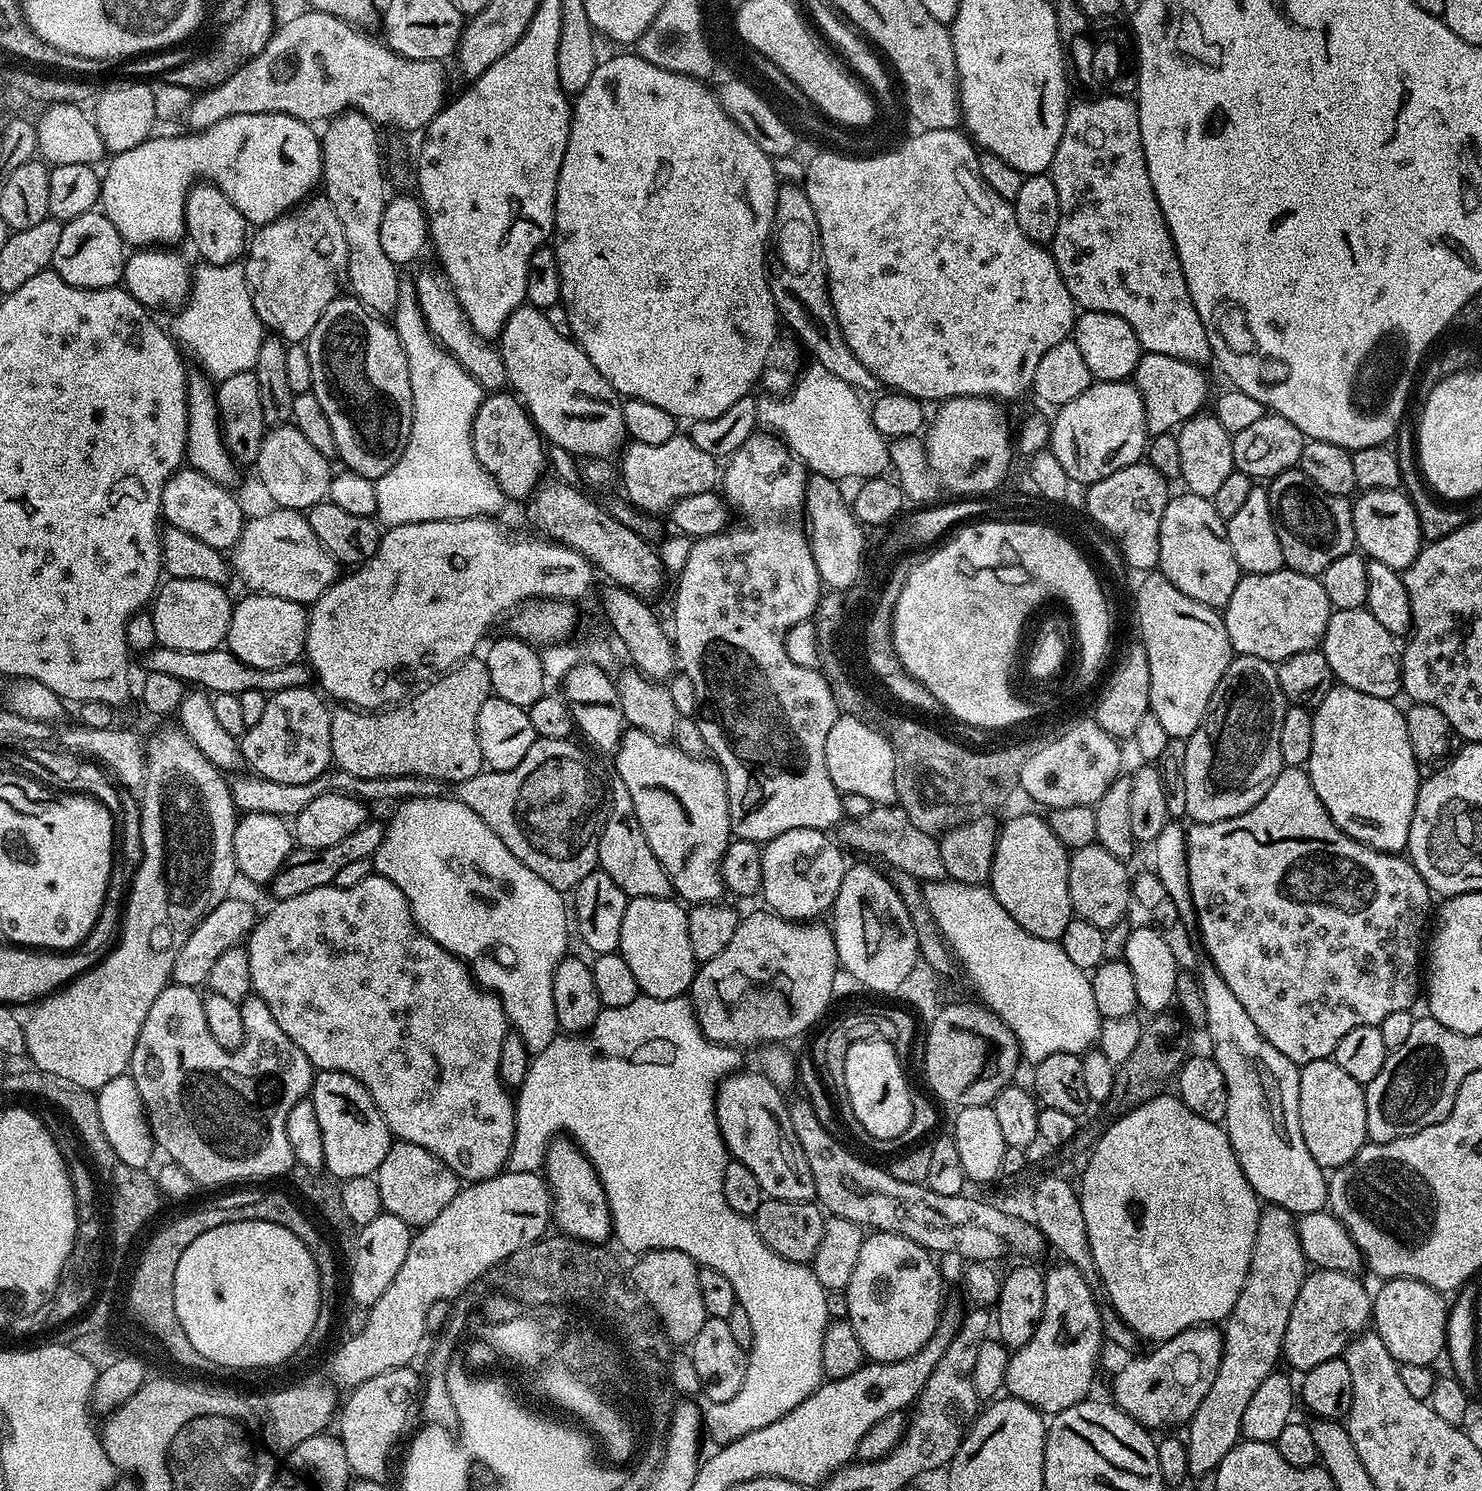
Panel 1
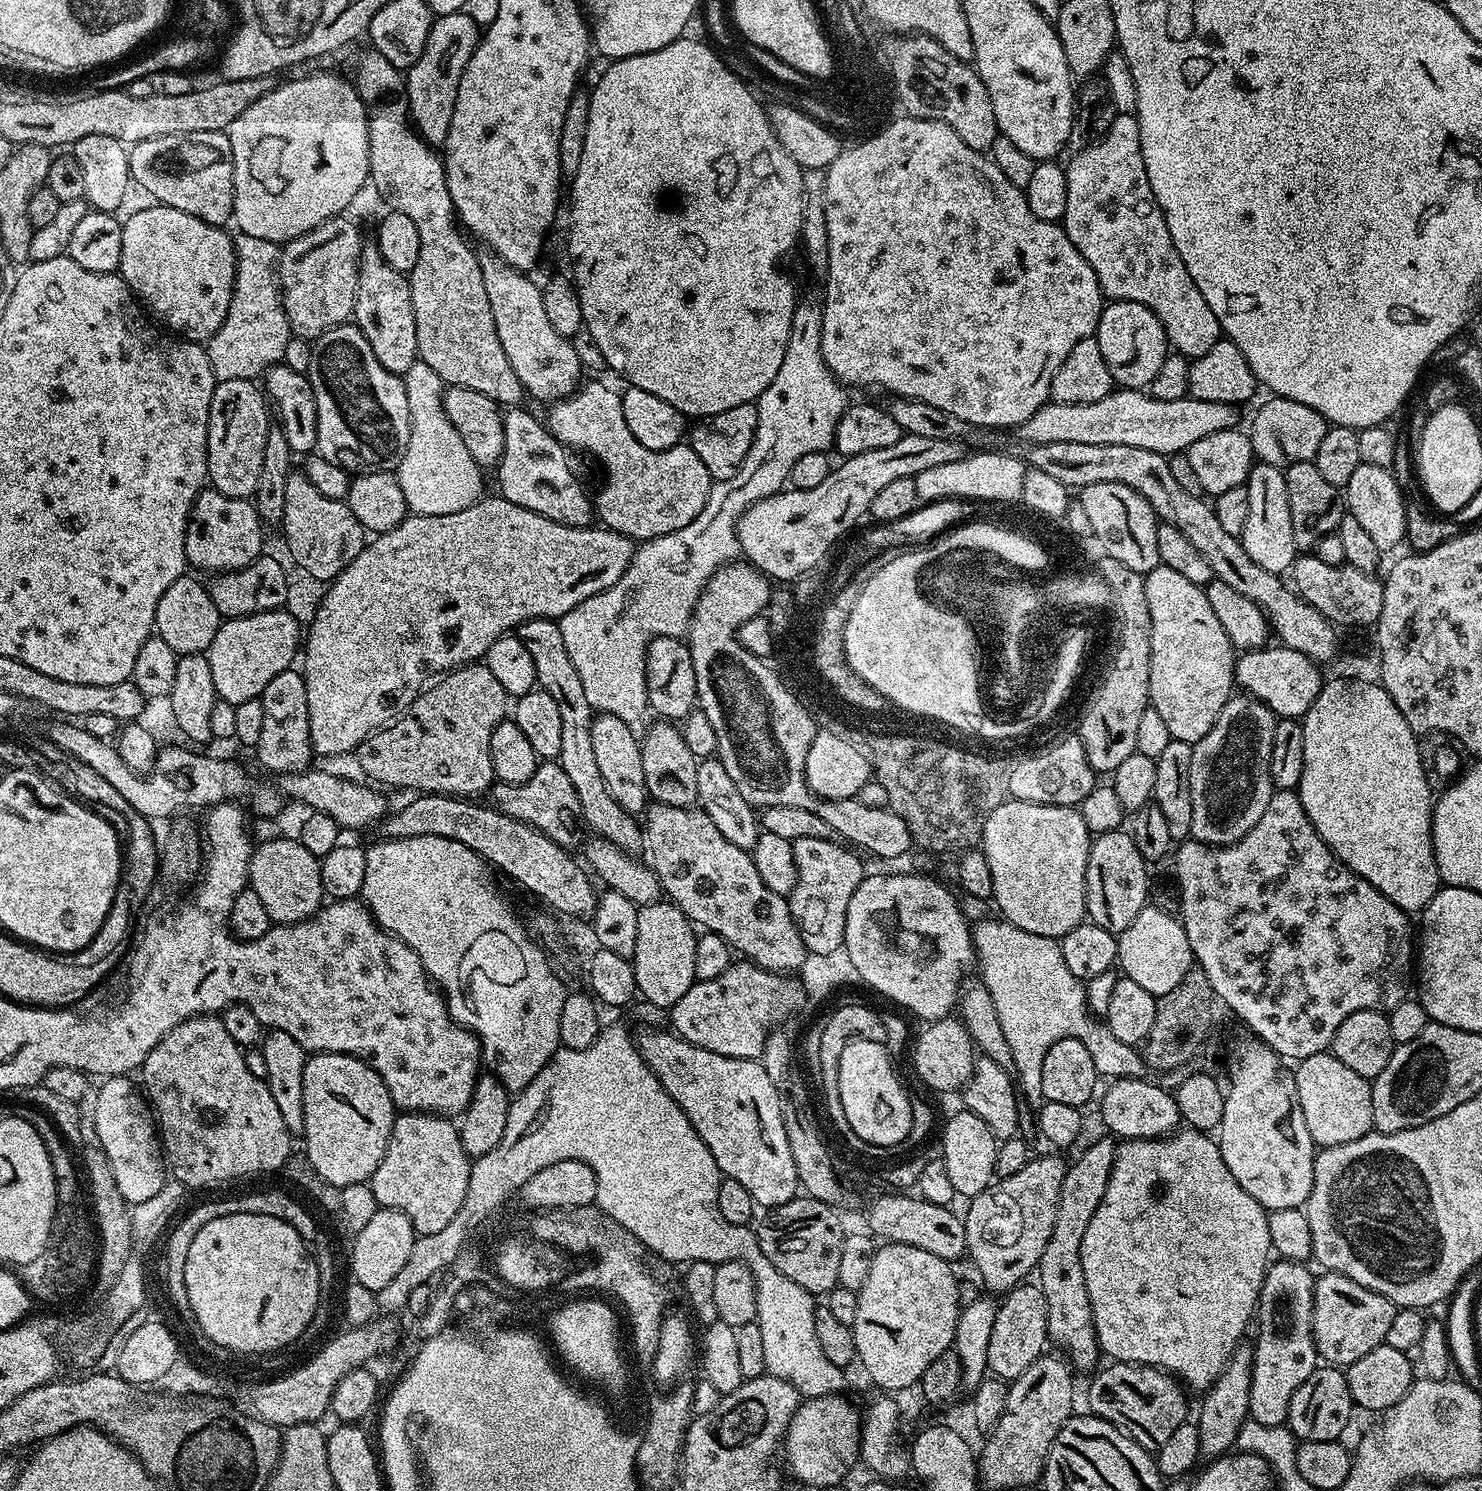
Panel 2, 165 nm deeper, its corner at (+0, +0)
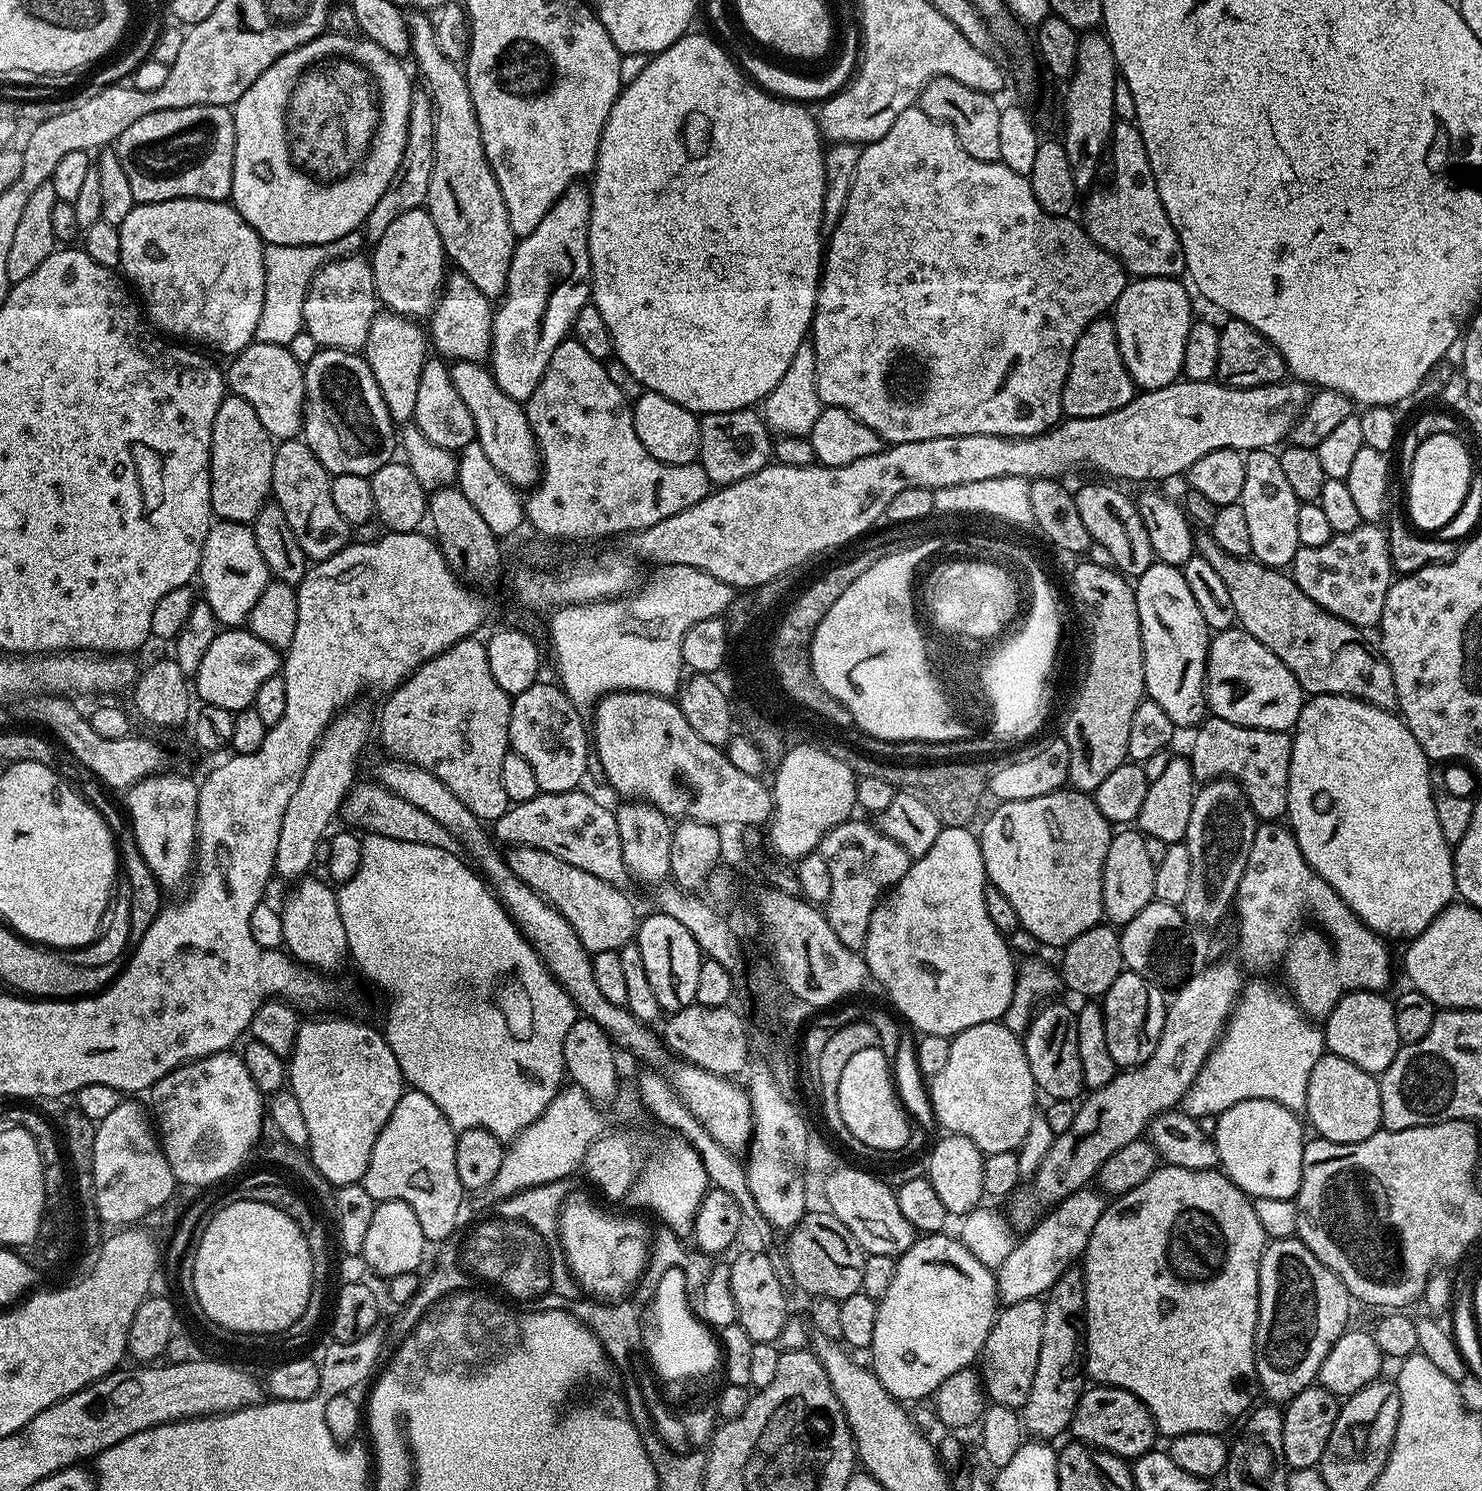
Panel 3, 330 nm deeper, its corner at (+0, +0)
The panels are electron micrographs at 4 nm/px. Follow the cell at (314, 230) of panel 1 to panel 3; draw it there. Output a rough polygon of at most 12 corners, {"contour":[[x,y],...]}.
{"contour":[[357,254],[308,283],[304,331],[321,348],[363,349],[378,311]]}

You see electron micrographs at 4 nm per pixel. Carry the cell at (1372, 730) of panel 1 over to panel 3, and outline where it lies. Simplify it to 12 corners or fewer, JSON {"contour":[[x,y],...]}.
{"contour":[[1312,696],[1286,820],[1379,936],[1457,895],[1428,755],[1396,712]]}

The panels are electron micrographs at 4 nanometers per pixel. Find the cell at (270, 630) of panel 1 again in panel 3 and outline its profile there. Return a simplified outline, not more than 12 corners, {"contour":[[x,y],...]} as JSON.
{"contour":[[243,627],[217,631],[194,692],[233,714],[255,705],[282,656]]}

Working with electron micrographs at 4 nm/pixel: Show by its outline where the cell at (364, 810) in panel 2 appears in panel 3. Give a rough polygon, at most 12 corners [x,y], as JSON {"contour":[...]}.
{"contour":[[378,782],[341,806],[347,827],[463,859],[450,830]]}

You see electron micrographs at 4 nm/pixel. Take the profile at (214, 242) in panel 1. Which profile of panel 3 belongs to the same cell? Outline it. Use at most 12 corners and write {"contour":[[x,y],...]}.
{"contour":[[229,105],[138,118],[114,145],[138,204],[232,194]]}

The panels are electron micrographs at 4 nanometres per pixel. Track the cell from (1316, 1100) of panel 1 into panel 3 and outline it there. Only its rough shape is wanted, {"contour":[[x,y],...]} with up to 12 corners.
{"contour":[[1326,1054],[1306,1086],[1321,1140],[1358,1143],[1381,1131],[1380,1082]]}

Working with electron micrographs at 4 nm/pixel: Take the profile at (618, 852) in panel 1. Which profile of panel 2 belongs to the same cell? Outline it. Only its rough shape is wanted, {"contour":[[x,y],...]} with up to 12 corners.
{"contour":[[555,620],[518,635],[561,714],[558,763],[583,823],[623,852],[646,844],[594,755],[594,709]]}

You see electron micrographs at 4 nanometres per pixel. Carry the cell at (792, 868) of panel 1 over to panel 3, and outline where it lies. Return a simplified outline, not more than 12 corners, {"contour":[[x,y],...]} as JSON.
{"contour":[[849,818],[820,840],[823,905],[860,952],[870,914],[910,857],[875,823]]}

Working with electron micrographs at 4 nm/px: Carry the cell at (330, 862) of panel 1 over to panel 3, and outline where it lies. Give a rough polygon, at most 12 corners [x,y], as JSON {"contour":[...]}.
{"contour":[[512,846],[518,879],[574,926],[588,953],[633,943],[638,915],[617,885]]}

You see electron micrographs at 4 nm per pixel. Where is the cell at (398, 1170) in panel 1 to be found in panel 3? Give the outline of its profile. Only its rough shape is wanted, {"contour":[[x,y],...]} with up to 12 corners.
{"contour":[[415,1090],[382,1126],[363,1186],[448,1240],[466,1193],[456,1129]]}

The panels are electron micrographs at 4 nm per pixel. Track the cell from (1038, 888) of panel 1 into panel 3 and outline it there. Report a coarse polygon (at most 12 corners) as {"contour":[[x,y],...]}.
{"contour":[[1086,792],[1005,800],[978,832],[1020,928],[1105,919],[1114,828]]}

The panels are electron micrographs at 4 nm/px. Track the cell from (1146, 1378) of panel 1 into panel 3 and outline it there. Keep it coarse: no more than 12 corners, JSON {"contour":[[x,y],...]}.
{"contour":[[1088,1386],[1072,1415],[1079,1443],[1129,1462],[1158,1440],[1134,1394]]}

